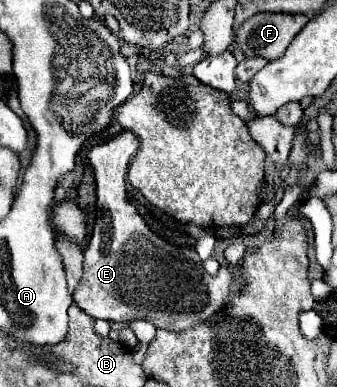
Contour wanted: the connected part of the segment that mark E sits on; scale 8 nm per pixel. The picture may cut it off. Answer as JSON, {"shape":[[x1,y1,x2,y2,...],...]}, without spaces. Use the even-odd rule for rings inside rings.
{"shape":[[122,131,110,141,94,145,86,151,86,159,96,179,96,219,92,227,92,239,84,251,84,275,74,291,74,303,94,319,118,323,128,323,132,319,148,319,156,327,168,331,186,331,210,319,226,303,228,295,242,291,242,277,228,269,228,265,220,265,218,275,208,275,194,249,176,247,148,229,144,219,138,215,136,207,130,205,126,197,126,173,130,159,136,151,138,139,130,131]]}

